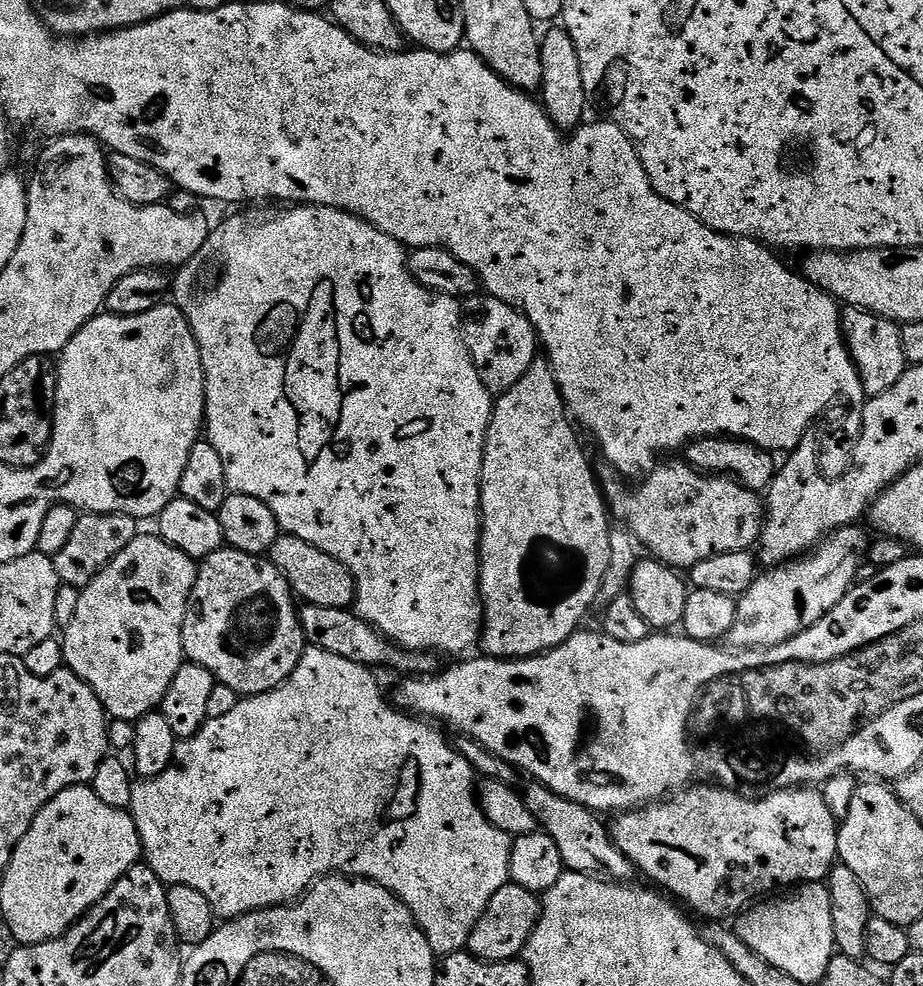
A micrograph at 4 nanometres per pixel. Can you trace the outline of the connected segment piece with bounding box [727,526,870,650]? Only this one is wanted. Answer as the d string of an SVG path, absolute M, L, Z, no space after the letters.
M860 526L840 528L831 536L824 537L815 549L799 558L793 558L786 564L777 564L765 574L757 575L756 580L750 586L750 590L739 597L736 605L736 621L729 630L727 639L733 640L735 647L740 650L753 648L773 648L790 638L794 638L799 632L804 632L810 626L814 626L857 583L856 575L860 572L860 563L865 563L870 552L870 539Z

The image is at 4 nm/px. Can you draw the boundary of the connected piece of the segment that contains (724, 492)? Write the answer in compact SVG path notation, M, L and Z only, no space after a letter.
M687 462L679 463L664 465L661 463L653 467L643 481L645 484L637 492L631 492L620 484L605 483L602 491L610 505L611 515L615 519L617 516L624 523L621 525L631 532L645 549L648 547L652 551L649 553L655 559L677 570L691 570L698 562L714 558L718 554L755 549L760 539L760 532L764 528L765 501L749 488L742 487L737 480L730 480L727 476L710 476L697 472Z

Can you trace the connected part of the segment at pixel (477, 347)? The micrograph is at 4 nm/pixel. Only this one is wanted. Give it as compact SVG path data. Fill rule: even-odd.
M487 294L469 296L462 304L462 327L470 358L488 392L499 394L510 390L510 386L514 386L514 382L518 382L538 359L538 337L534 326L524 313L498 298Z

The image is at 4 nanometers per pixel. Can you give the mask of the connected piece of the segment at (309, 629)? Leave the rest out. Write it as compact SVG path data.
M304 604L299 609L300 625L304 631L304 639L311 647L327 653L338 654L352 663L375 669L375 664L389 664L396 672L404 672L409 677L431 676L437 671L437 657L430 652L410 652L399 646L393 646L381 636L372 625L367 624L355 611L330 606L314 606Z

